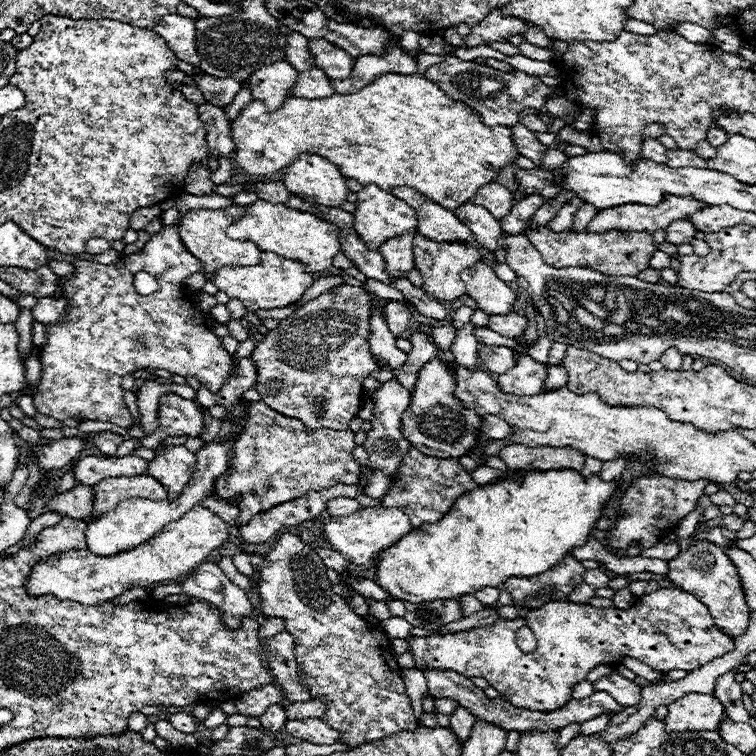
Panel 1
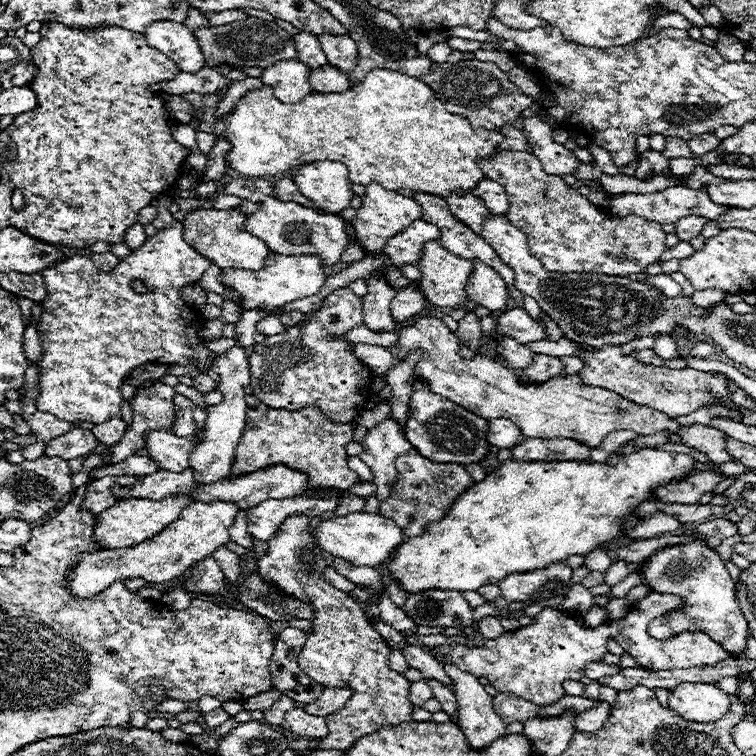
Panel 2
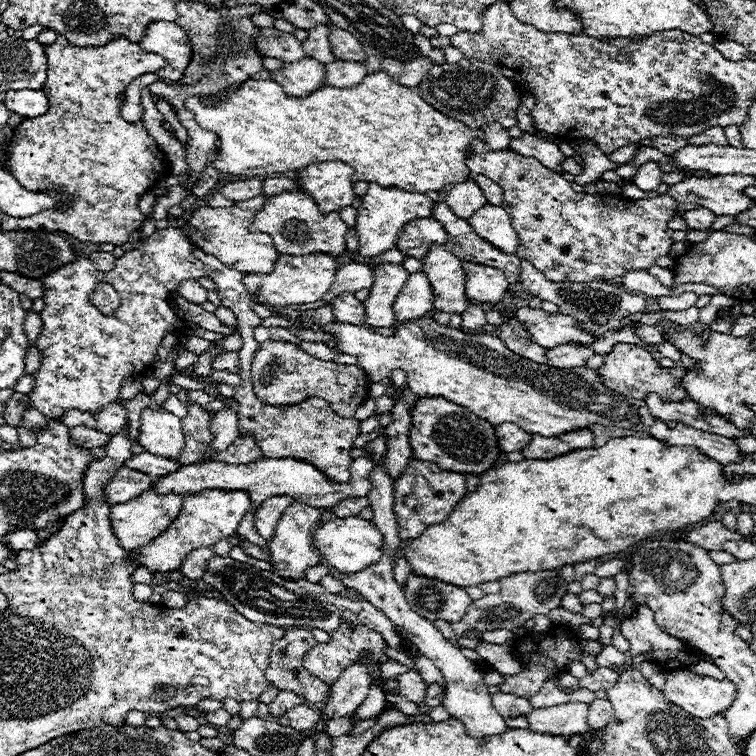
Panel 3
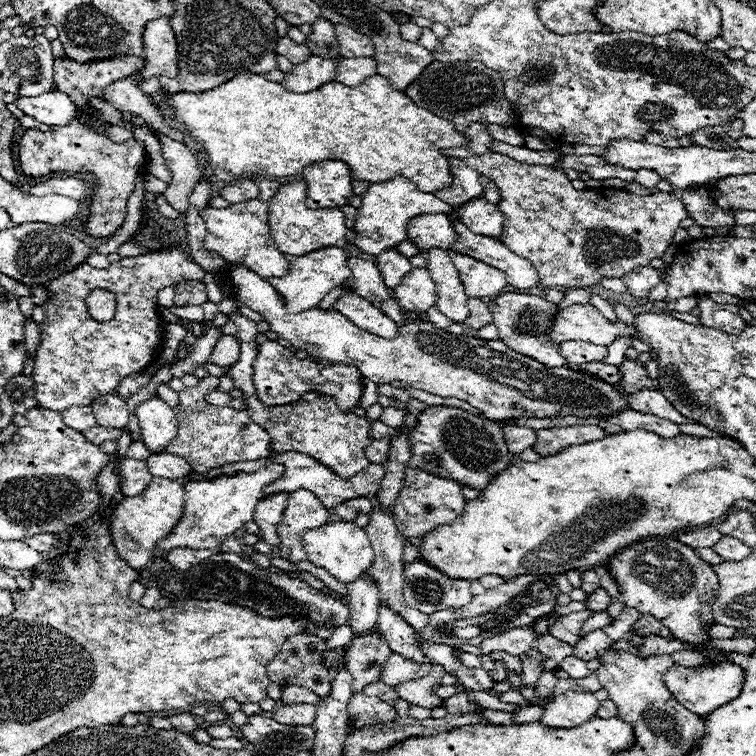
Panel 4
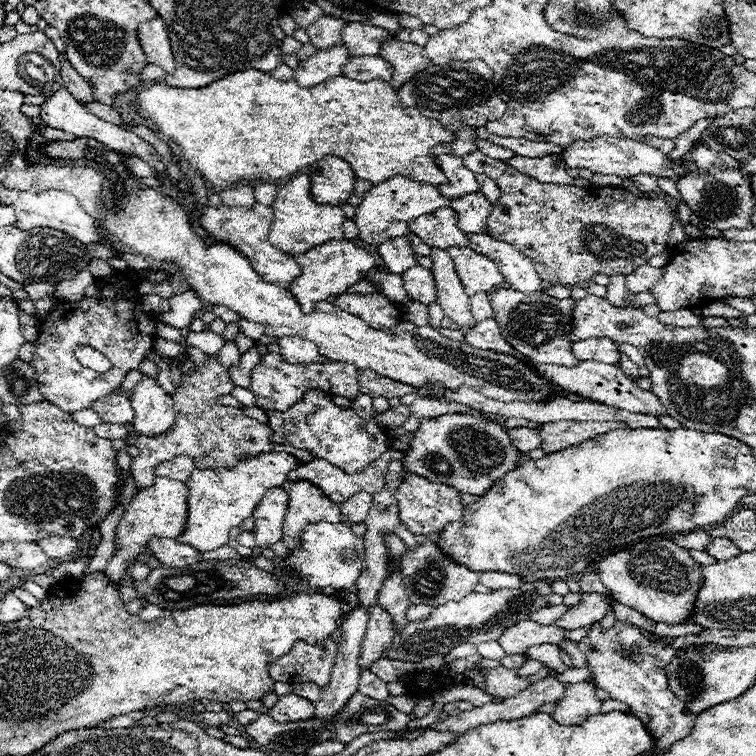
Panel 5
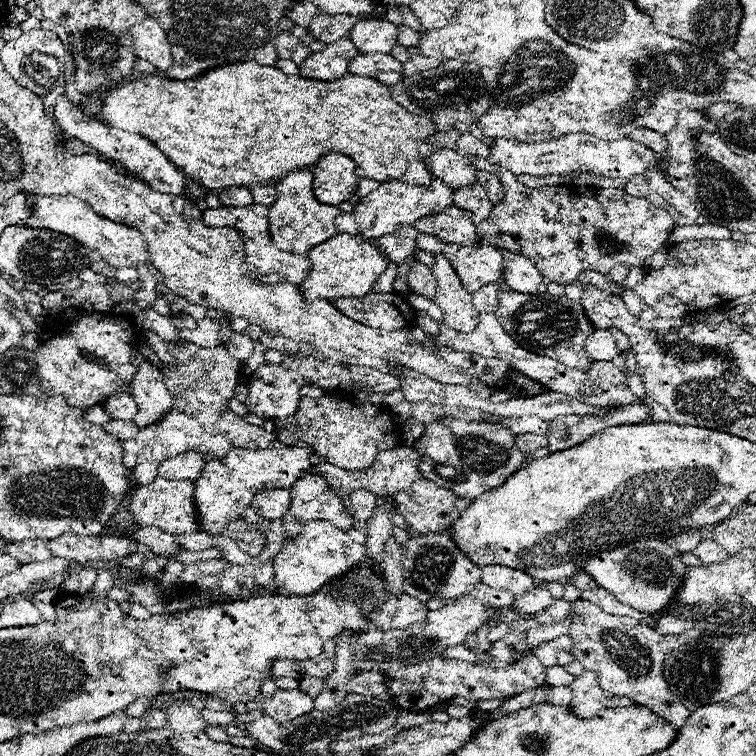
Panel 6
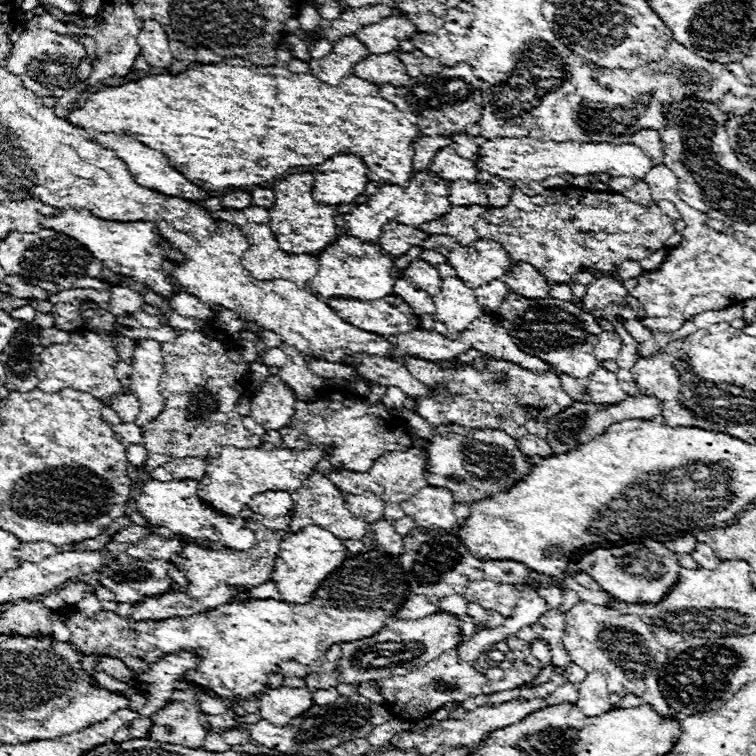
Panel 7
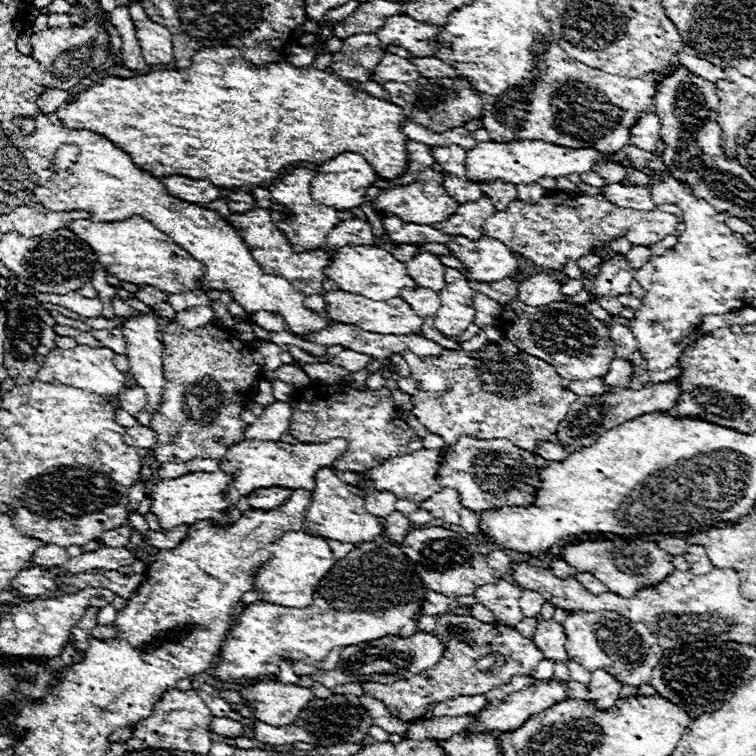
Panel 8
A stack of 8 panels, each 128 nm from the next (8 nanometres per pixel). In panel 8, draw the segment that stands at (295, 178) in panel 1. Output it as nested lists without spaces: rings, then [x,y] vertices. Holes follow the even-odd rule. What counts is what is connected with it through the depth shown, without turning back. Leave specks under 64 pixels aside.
[[[344,152],[318,166],[316,178],[312,180],[312,198],[316,198],[316,202],[324,202],[324,206],[336,206],[336,210],[356,208],[362,204],[366,190],[374,184],[376,178],[378,178],[376,172],[364,160],[364,156],[354,152]]]

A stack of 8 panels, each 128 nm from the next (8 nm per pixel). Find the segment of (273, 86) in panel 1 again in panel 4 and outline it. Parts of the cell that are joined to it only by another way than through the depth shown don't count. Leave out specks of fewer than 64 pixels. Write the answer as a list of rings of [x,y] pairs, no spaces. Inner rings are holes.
[[[310,56],[306,62],[300,62],[292,68],[290,74],[280,82],[292,92],[308,92],[316,90],[322,84],[328,84],[334,80],[336,74],[336,60],[324,60],[320,56]]]

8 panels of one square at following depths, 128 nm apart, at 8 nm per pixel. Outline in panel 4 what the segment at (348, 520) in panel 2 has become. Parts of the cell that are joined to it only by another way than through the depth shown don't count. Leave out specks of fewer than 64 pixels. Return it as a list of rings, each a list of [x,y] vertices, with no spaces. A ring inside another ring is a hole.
[[[338,520],[338,522],[324,524],[320,528],[306,530],[302,534],[302,544],[304,544],[304,550],[306,550],[310,562],[326,568],[336,580],[340,580],[344,584],[354,582],[366,568],[372,566],[372,560],[374,560],[374,552],[372,552],[366,530],[358,528],[354,522]]]

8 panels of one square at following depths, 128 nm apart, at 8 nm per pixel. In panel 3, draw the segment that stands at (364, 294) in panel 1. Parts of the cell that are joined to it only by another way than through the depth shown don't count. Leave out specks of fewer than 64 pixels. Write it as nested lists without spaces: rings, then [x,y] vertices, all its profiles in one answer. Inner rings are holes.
[[[342,292],[332,300],[334,320],[336,322],[348,322],[348,324],[364,324],[366,312],[364,304],[350,292]],[[268,340],[260,344],[252,362],[252,386],[260,402],[270,406],[292,406],[300,404],[306,398],[318,396],[330,404],[330,408],[342,418],[354,418],[358,406],[368,398],[370,380],[358,366],[322,362],[302,348],[290,342]]]

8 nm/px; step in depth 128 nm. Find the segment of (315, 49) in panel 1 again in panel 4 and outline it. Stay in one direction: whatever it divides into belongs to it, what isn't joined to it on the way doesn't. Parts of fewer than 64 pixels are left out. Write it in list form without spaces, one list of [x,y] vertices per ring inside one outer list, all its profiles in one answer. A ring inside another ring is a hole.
[[[336,24],[336,40],[338,40],[338,52],[342,58],[372,58],[374,56],[374,48],[368,36],[356,32],[350,26],[344,24]]]

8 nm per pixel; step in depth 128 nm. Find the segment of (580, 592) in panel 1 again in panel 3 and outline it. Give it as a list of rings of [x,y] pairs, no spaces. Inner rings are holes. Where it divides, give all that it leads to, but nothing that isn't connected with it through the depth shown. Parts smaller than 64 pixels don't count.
[[[566,594],[562,598],[562,604],[560,606],[564,610],[568,610],[568,612],[574,612],[574,614],[580,614],[584,610],[584,604],[580,602],[580,596],[576,596],[576,594]]]

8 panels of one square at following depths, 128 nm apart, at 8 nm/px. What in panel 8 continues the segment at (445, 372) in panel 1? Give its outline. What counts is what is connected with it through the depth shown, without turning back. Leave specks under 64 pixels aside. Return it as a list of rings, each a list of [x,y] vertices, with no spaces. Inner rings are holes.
[[[464,436],[458,438],[456,444],[444,448],[436,482],[440,482],[442,488],[456,488],[462,504],[474,512],[502,506],[526,506],[534,502],[538,468],[534,466],[534,454],[512,446],[508,440],[494,438],[484,442]]]

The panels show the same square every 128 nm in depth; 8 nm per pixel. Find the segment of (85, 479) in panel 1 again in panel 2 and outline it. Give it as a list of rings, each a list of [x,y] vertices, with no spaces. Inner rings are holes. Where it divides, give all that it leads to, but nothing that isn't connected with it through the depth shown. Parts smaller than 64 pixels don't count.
[[[128,456],[124,462],[104,466],[104,468],[92,468],[90,478],[102,478],[102,476],[148,476],[158,472],[156,462],[148,456]]]

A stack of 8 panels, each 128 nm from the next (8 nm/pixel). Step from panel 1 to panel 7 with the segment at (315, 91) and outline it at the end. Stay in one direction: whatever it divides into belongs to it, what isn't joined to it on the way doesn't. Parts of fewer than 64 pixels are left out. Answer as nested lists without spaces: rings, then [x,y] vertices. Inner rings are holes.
[[[370,54],[354,66],[354,74],[374,84],[392,86],[404,86],[410,80],[404,64],[398,60],[396,54]]]

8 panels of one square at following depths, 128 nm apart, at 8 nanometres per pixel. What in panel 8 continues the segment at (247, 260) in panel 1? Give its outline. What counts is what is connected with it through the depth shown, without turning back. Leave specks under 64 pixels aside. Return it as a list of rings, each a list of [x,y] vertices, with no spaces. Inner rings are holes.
[[[255,207],[248,214],[230,214],[228,222],[238,230],[242,240],[248,244],[250,252],[254,254],[254,260],[260,264],[260,268],[266,274],[276,274],[276,276],[286,278],[292,286],[300,288],[306,296],[324,294],[324,290],[322,290],[324,272],[322,270],[330,260],[330,254],[326,250],[320,250],[320,252],[312,250],[312,252],[302,252],[302,254],[292,252],[286,236],[280,230],[276,230],[276,226],[270,218],[269,209]]]

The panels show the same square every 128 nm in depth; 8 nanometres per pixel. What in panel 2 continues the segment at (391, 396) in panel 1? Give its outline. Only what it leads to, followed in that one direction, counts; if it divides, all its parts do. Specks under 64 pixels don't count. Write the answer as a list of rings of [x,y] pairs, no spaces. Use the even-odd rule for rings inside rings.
[[[392,416],[370,428],[360,444],[362,444],[360,460],[366,462],[368,468],[372,470],[376,498],[384,502],[390,496],[398,476],[394,462],[400,454],[406,454],[412,448],[412,444],[404,438],[404,432],[400,430],[398,422],[392,420]]]

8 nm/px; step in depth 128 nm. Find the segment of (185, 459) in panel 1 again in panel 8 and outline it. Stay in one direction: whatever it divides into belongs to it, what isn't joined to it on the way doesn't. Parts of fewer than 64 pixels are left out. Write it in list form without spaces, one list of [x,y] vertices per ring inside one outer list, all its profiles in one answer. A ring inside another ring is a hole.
[[[138,314],[136,318],[126,318],[122,324],[122,334],[126,340],[126,356],[130,360],[130,374],[136,380],[140,388],[148,394],[148,402],[144,410],[135,417],[137,422],[149,426],[152,414],[160,406],[160,390],[164,386],[164,374],[162,374],[162,342],[158,340],[158,316],[156,314]]]

